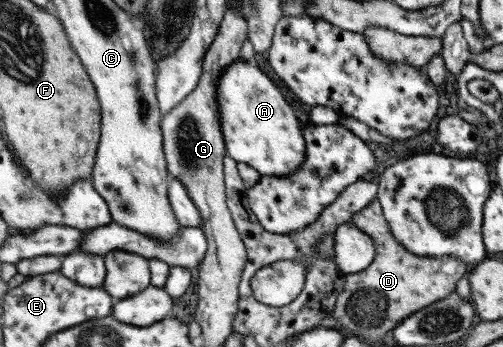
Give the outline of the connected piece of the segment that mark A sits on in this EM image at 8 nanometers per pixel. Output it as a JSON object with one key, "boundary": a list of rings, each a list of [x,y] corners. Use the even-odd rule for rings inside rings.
{"boundary":[[[240,58],[225,68],[217,80],[215,97],[228,157],[237,164],[248,164],[260,176],[292,176],[292,172],[302,170],[306,160],[303,125],[257,63]]]}

